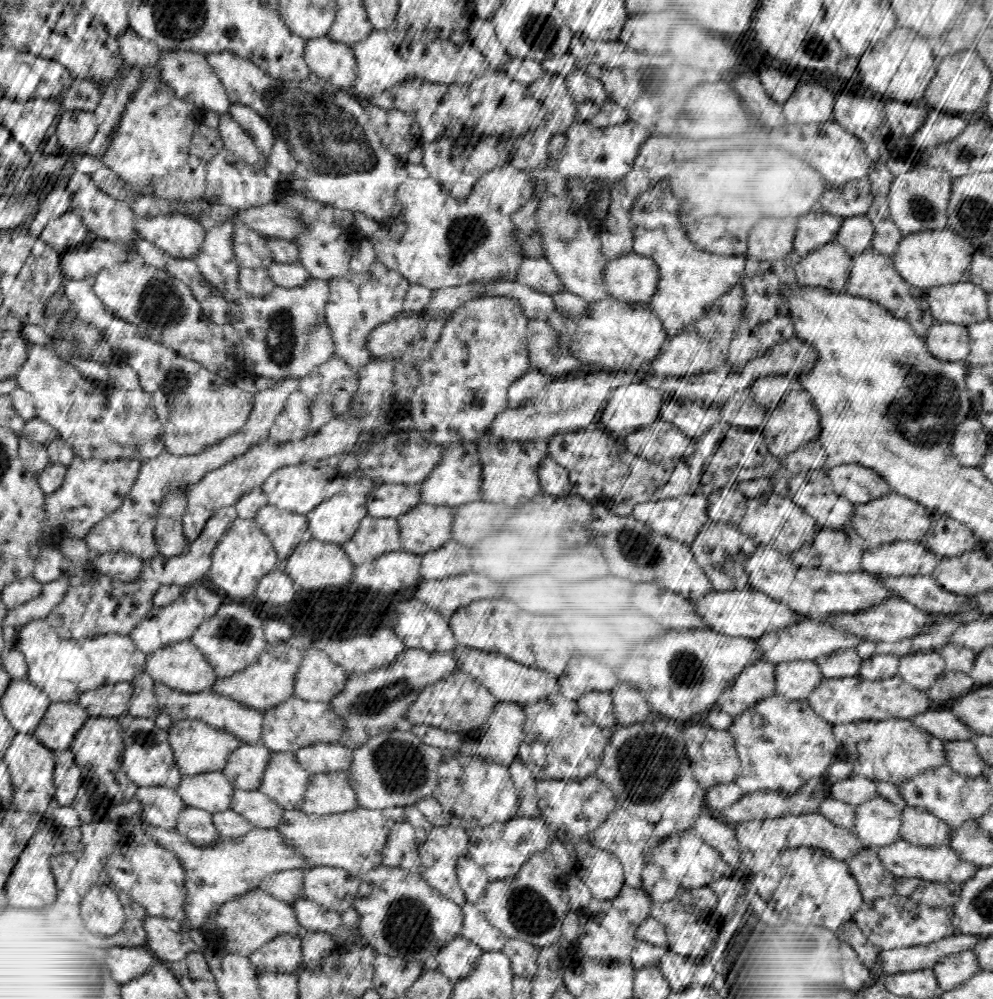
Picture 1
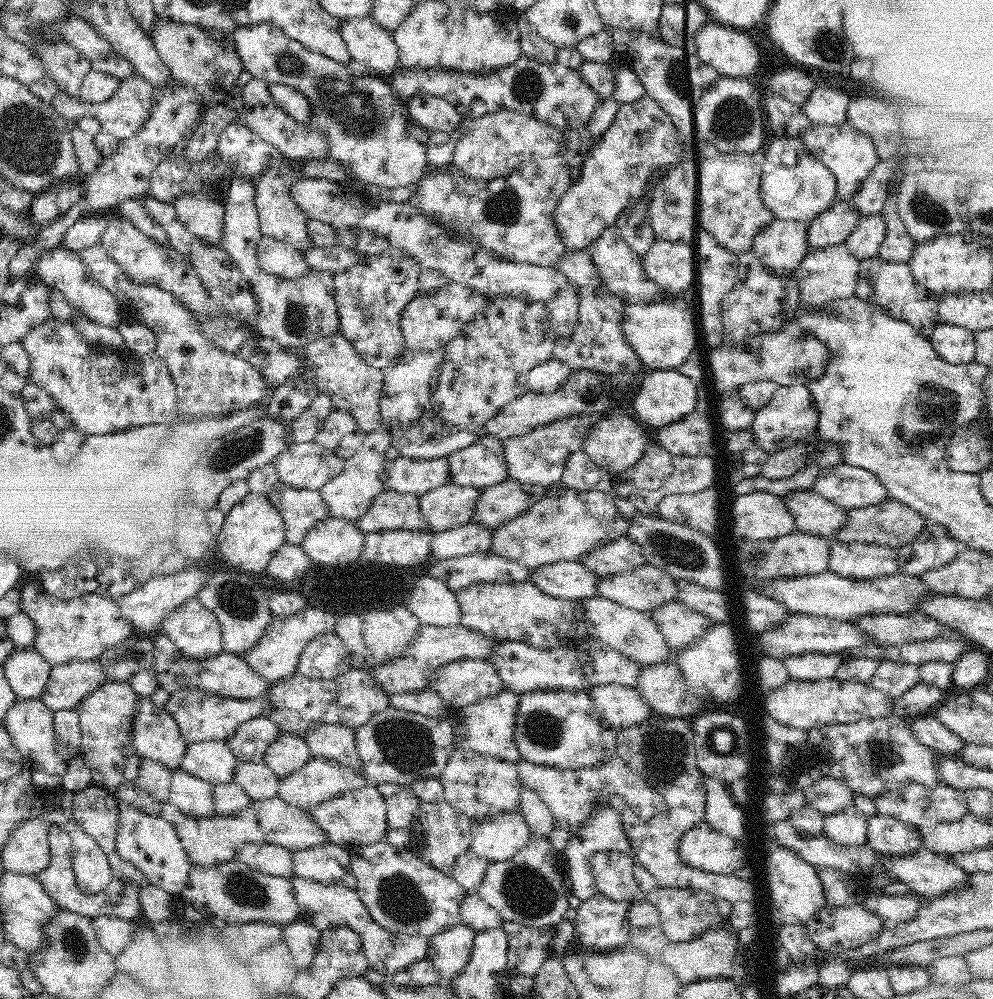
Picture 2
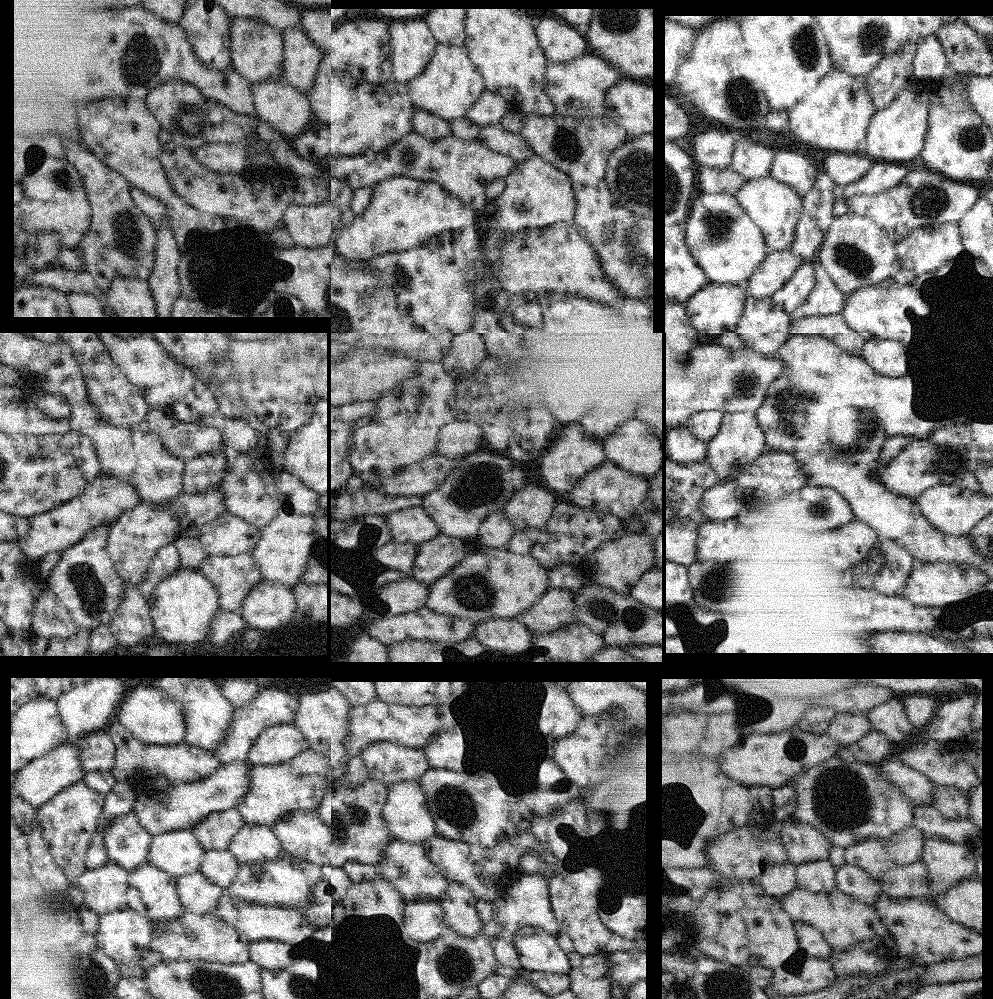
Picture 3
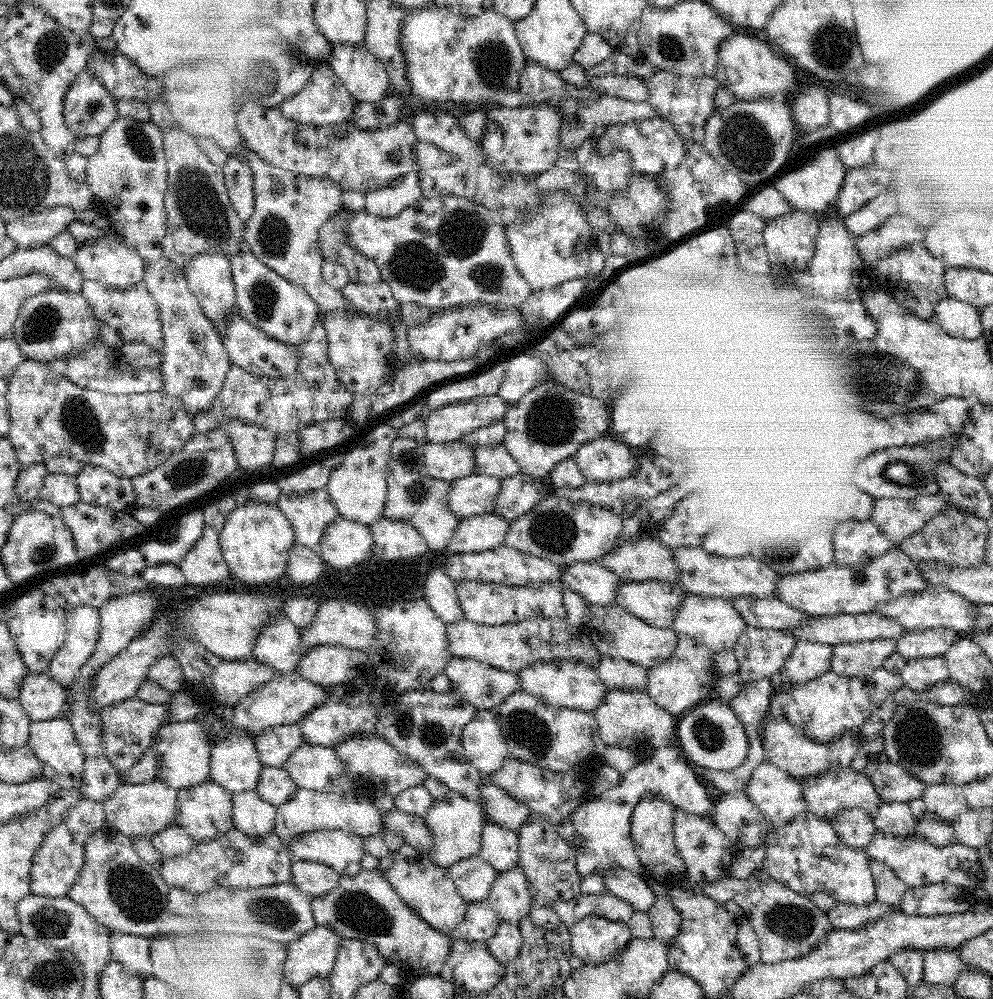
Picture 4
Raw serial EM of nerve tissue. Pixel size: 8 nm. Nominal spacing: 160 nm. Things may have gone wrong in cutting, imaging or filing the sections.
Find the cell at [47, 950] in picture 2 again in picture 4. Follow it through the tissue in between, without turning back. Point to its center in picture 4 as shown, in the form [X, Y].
[122, 992]

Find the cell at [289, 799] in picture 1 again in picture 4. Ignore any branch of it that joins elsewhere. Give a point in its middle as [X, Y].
[312, 767]

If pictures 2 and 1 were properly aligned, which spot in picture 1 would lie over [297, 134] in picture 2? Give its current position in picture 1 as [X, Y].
[276, 157]

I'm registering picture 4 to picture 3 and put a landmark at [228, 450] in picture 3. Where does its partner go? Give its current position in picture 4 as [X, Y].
[315, 420]

